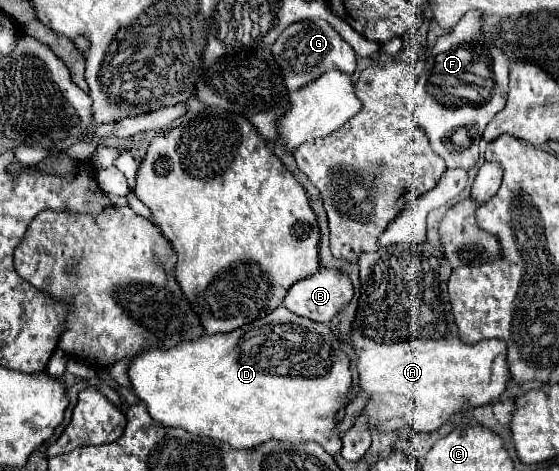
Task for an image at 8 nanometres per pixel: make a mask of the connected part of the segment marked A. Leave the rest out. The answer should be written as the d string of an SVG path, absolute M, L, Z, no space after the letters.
M427 240L423 244L393 244L375 252L363 252L359 258L363 292L353 322L351 344L357 350L361 388L369 394L365 412L369 416L371 428L401 430L409 426L413 430L433 432L455 412L489 404L507 388L507 382L511 378L507 364L507 342L491 338L467 344L457 336L457 326L447 292L451 274L449 262L445 260L447 258L443 248Z

